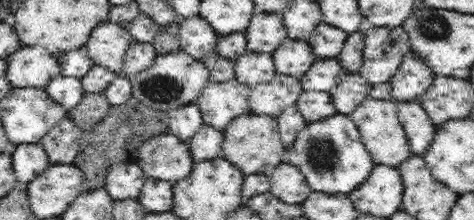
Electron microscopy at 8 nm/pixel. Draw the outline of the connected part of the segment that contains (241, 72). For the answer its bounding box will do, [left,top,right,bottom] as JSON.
[234,51,277,88]

